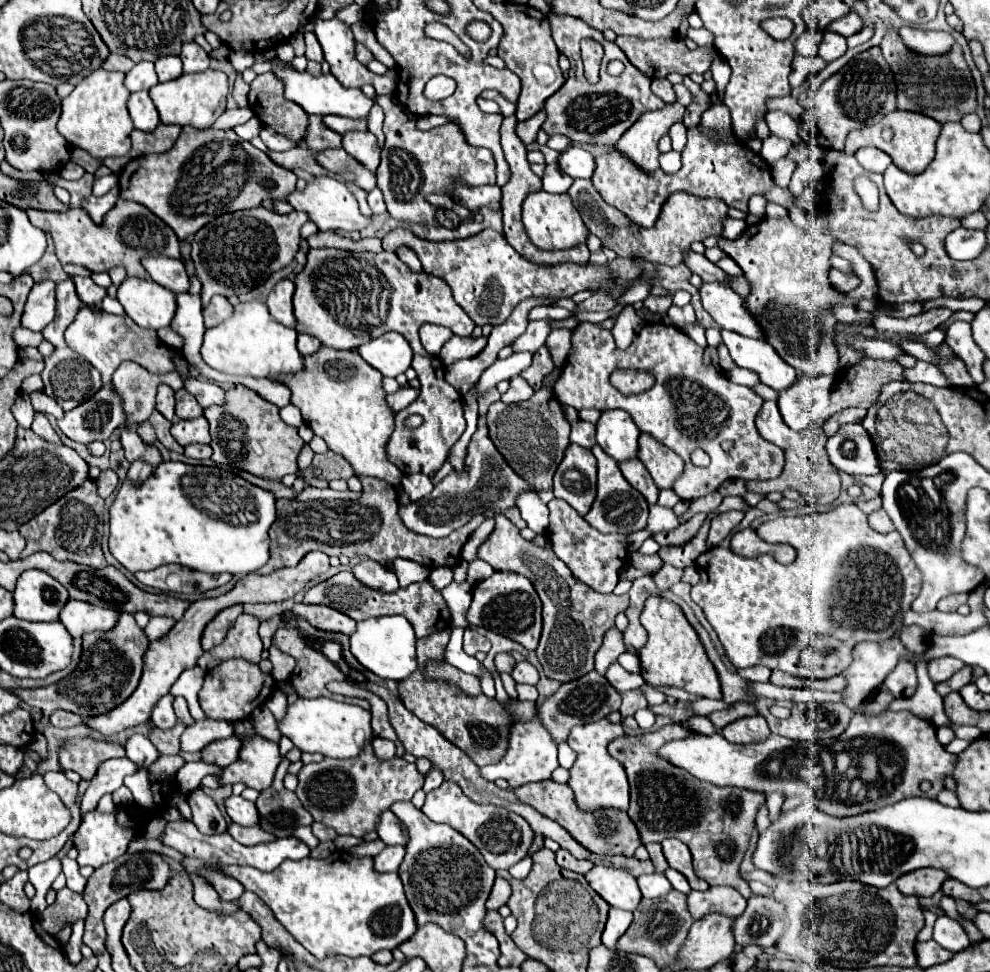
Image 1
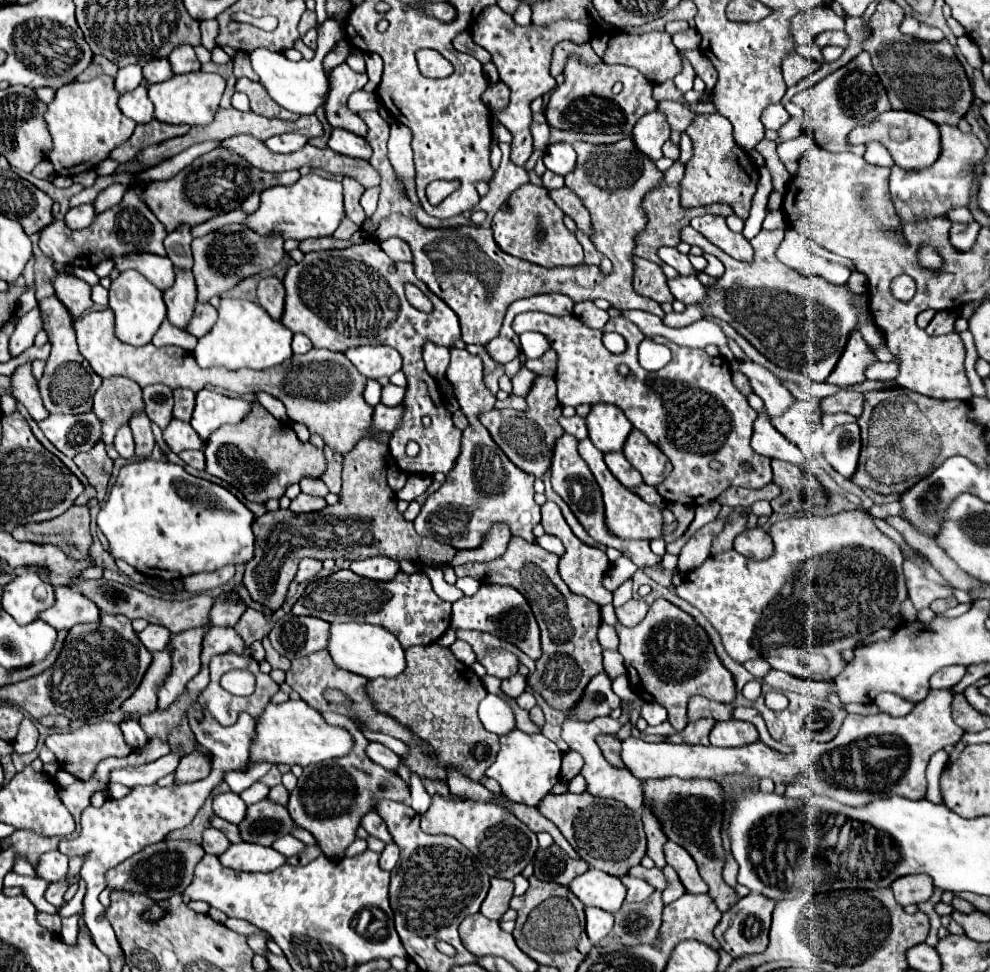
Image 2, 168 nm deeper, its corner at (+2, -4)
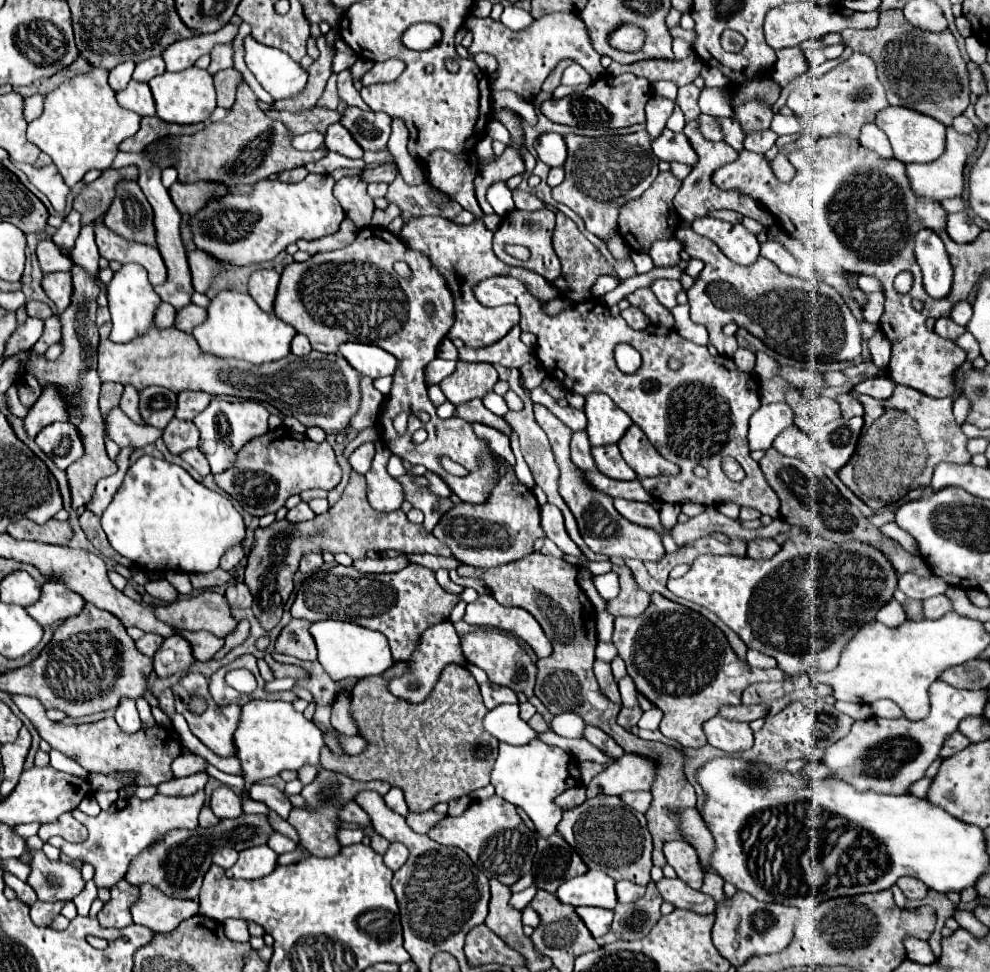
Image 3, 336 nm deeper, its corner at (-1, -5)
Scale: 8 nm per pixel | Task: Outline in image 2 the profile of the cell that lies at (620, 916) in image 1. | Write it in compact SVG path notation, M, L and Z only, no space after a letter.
M584 908L586 912L586 932L592 944L598 944L612 930L612 914L600 908Z

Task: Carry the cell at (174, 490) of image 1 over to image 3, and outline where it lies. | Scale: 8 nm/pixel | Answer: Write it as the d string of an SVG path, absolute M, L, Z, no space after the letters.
M149 455L139 457L129 467L119 491L115 493L111 505L105 509L101 517L101 527L111 547L129 561L133 561L137 569L149 575L165 575L167 571L185 571L185 573L215 571L223 553L243 543L245 539L243 517L225 495L207 489L203 483L195 481L183 467Z

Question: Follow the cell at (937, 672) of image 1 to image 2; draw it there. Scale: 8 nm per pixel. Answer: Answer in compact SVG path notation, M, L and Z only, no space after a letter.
M946 666L932 674L930 688L952 688L960 682L960 678L966 674L966 666Z

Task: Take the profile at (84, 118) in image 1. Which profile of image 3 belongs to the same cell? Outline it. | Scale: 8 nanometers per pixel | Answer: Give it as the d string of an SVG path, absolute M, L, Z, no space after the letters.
M91 69L85 75L61 83L55 91L45 95L45 111L27 127L27 139L47 153L63 175L65 183L73 187L89 169L109 169L123 139L139 131L141 117L125 111L115 101L115 91L107 83L107 69Z

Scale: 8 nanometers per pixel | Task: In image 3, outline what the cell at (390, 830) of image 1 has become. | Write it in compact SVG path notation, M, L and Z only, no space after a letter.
M355 801L347 803L347 807L343 807L339 815L347 823L355 823L355 825L361 825L361 827L371 827L371 817L367 813L363 813L363 809Z

